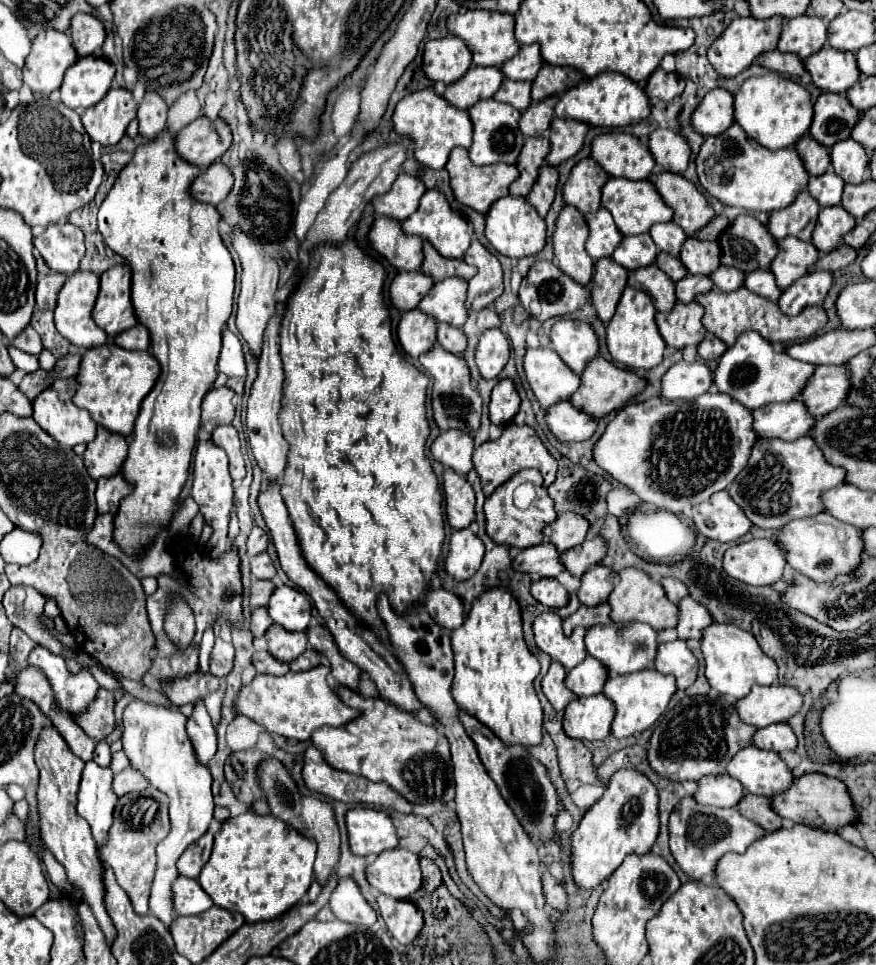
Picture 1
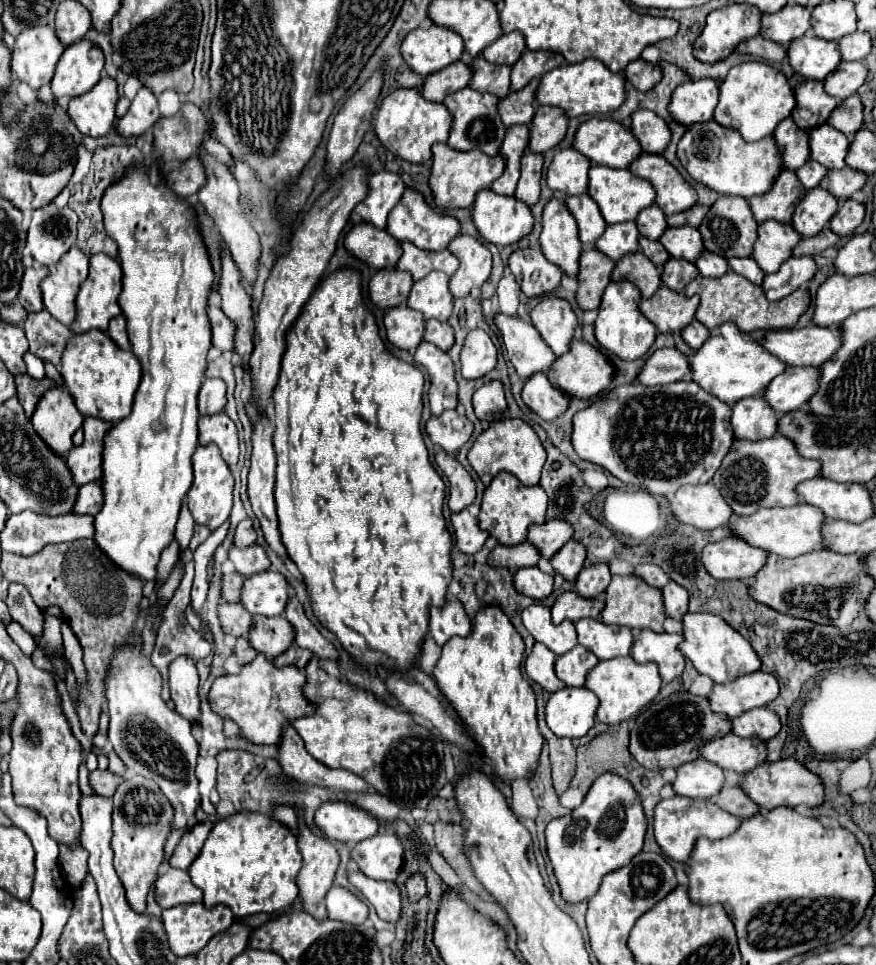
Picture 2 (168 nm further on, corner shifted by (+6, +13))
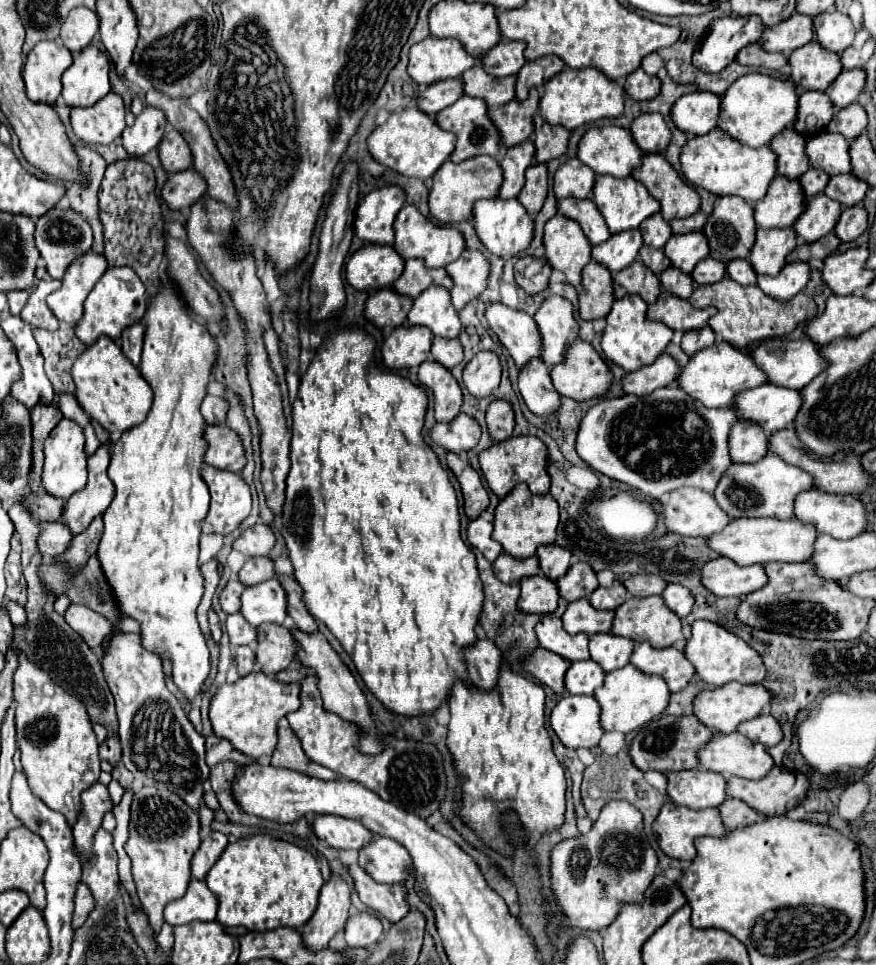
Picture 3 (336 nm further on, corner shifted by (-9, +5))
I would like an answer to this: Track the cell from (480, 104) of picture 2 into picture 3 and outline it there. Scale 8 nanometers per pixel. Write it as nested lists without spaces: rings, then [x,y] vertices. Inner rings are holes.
[[[463,95],[461,99],[457,99],[457,103],[439,111],[435,121],[445,131],[451,131],[457,135],[457,145],[455,145],[455,151],[451,155],[451,161],[461,163],[461,161],[477,157],[477,155],[491,155],[491,157],[499,155],[499,149],[501,149],[499,131],[495,131],[495,123],[491,123],[491,119],[487,119],[487,103],[483,103],[483,99]]]

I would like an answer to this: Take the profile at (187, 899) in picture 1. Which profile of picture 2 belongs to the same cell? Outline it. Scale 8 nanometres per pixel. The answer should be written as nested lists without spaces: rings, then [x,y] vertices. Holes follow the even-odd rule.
[[[168,869],[158,877],[154,897],[162,909],[170,909],[182,903],[202,901],[202,891],[190,881],[190,875],[186,871]]]

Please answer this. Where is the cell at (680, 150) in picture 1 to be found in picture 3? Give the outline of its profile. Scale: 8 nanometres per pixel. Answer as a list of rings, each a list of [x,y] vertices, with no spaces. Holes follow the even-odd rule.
[[[659,113],[639,115],[631,125],[631,133],[633,133],[635,143],[645,153],[661,153],[663,155],[671,143],[671,131]]]

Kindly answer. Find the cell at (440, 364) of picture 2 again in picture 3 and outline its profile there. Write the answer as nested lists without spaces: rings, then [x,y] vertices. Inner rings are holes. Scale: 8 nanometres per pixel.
[[[433,359],[421,363],[419,381],[433,389],[435,395],[435,419],[447,423],[461,413],[463,391],[447,367],[439,367]]]

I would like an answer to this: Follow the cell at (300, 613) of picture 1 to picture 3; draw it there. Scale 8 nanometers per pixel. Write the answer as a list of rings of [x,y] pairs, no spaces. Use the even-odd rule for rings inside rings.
[[[277,579],[251,585],[241,595],[241,615],[255,627],[259,623],[283,625],[287,617],[287,593]]]

